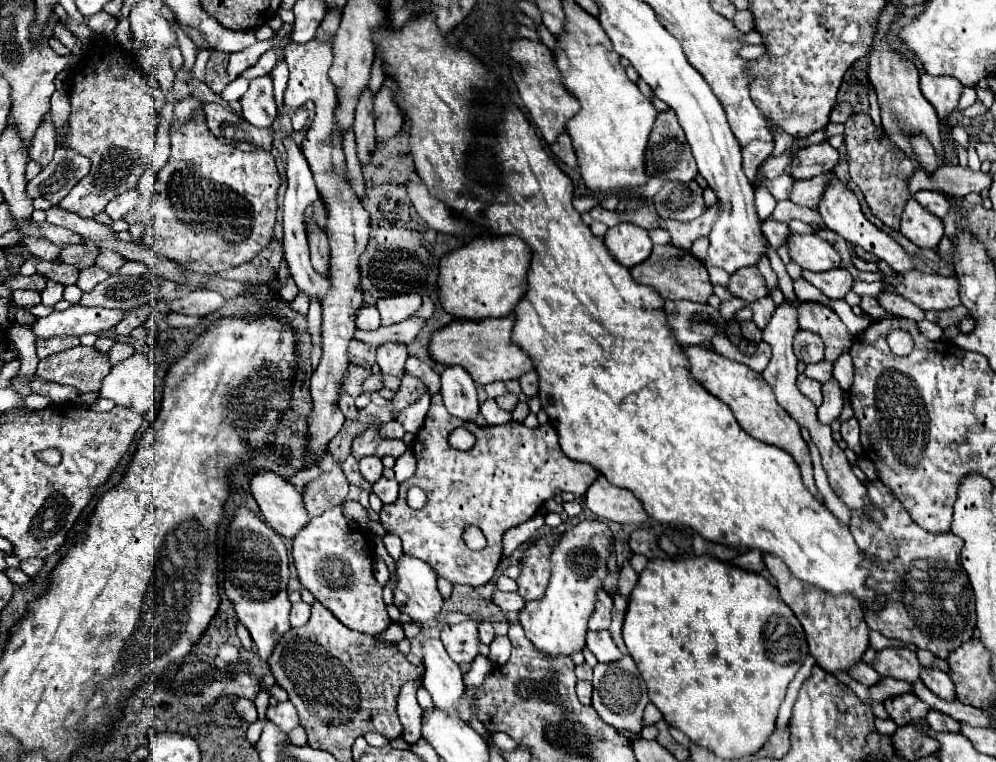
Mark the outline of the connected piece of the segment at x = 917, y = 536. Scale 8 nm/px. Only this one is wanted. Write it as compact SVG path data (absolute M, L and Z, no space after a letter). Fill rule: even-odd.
M867 482L867 498L873 504L873 520L867 520L863 512L851 514L851 534L865 554L877 556L877 566L867 558L863 566L871 570L867 578L869 586L887 594L887 602L881 610L865 612L865 620L871 630L879 630L887 638L897 638L933 652L939 658L947 658L951 650L971 640L975 634L975 602L967 574L959 568L959 554L963 540L955 534L929 534L913 522L899 498L883 486L883 482Z

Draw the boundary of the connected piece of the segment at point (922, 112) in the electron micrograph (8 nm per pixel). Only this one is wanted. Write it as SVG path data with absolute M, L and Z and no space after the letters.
M887 6L883 10L883 14L879 16L879 26L877 26L873 52L871 52L871 62L869 62L869 80L871 80L871 86L877 94L877 98L879 98L883 130L885 130L887 138L891 138L891 142L899 150L903 150L903 154L907 154L907 158L911 158L913 162L917 162L917 158L915 158L915 152L913 152L913 146L911 146L911 138L919 136L919 134L925 136L931 142L937 156L943 156L945 150L943 150L943 136L941 136L941 120L935 114L935 108L921 94L917 66L913 62L909 62L907 58L891 52L891 48L883 42L883 36L885 36L893 18L895 18L895 8Z

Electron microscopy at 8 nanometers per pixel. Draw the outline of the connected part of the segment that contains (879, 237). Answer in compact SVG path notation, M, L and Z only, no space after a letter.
M833 180L825 194L823 194L823 200L819 204L819 212L821 212L821 218L825 222L825 226L833 232L837 232L841 238L845 238L851 246L857 246L869 254L875 254L879 260L885 260L897 274L903 274L903 272L911 272L915 270L915 264L913 260L909 258L909 254L887 234L883 232L881 228L877 228L875 224L871 224L865 214L861 212L861 206L859 206L859 200L857 196L847 188L845 182L841 180Z

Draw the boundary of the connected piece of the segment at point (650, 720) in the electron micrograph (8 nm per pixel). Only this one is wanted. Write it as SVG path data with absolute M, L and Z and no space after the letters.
M651 702L648 703L643 713L642 718L643 727L653 725L662 719L663 716L661 712L656 708L656 706L653 705Z

